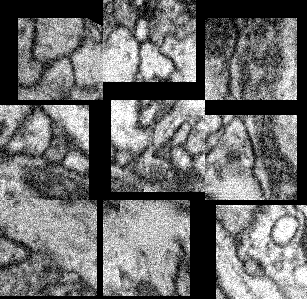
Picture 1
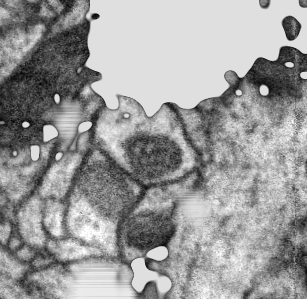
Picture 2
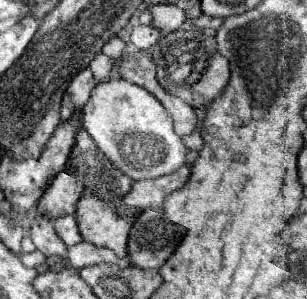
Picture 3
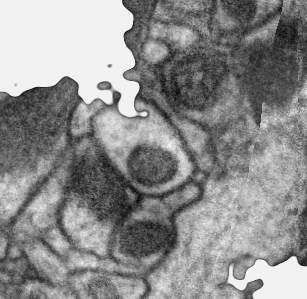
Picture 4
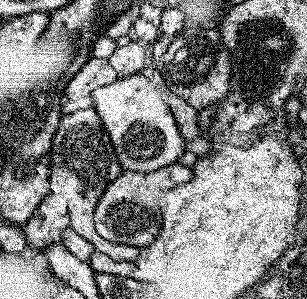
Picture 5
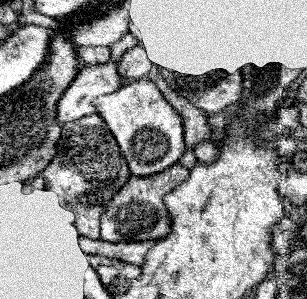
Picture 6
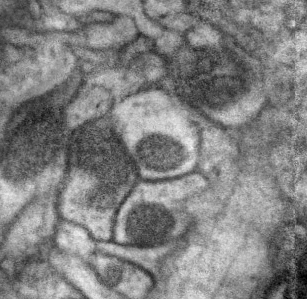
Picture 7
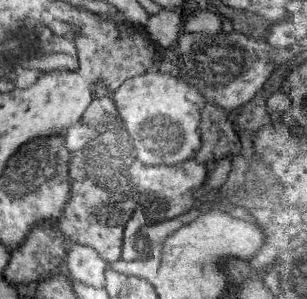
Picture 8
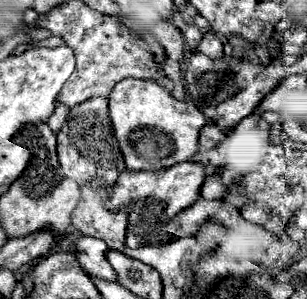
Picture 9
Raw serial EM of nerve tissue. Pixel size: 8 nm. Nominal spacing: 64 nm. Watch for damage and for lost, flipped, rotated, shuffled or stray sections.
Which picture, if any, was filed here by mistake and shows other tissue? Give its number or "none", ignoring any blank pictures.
1

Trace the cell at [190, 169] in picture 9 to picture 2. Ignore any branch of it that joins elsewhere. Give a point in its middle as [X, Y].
[142, 233]

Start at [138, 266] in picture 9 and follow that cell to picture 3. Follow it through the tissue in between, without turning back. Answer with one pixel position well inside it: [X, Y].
[125, 288]

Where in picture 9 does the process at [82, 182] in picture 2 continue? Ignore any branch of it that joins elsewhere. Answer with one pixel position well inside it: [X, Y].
[88, 156]

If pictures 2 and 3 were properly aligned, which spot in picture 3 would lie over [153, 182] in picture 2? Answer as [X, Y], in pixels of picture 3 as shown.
[142, 177]

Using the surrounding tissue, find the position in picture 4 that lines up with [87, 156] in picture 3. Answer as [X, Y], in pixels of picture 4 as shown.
[95, 173]

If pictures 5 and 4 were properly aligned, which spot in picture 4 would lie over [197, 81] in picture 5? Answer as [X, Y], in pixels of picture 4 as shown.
[215, 105]

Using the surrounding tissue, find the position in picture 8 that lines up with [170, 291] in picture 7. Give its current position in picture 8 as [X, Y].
[163, 268]

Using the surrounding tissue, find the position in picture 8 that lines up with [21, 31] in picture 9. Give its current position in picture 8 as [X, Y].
[39, 58]

